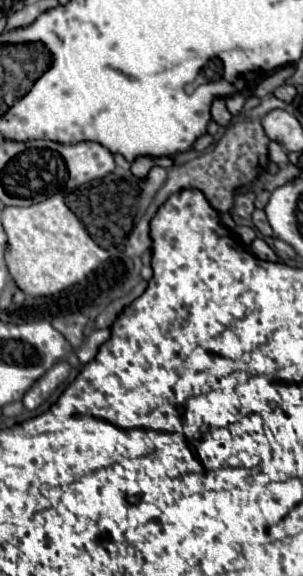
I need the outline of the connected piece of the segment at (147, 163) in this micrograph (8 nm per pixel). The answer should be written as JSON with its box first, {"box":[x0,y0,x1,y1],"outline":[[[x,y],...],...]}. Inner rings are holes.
{"box":[131,156,171,180],"outline":[[[141,156],[141,158],[137,158],[137,160],[131,164],[131,172],[133,172],[137,178],[143,178],[143,180],[145,180],[147,174],[149,174],[149,170],[151,170],[155,164],[169,168],[169,166],[171,166],[171,160],[169,160],[169,158],[145,158],[145,156]]]}

